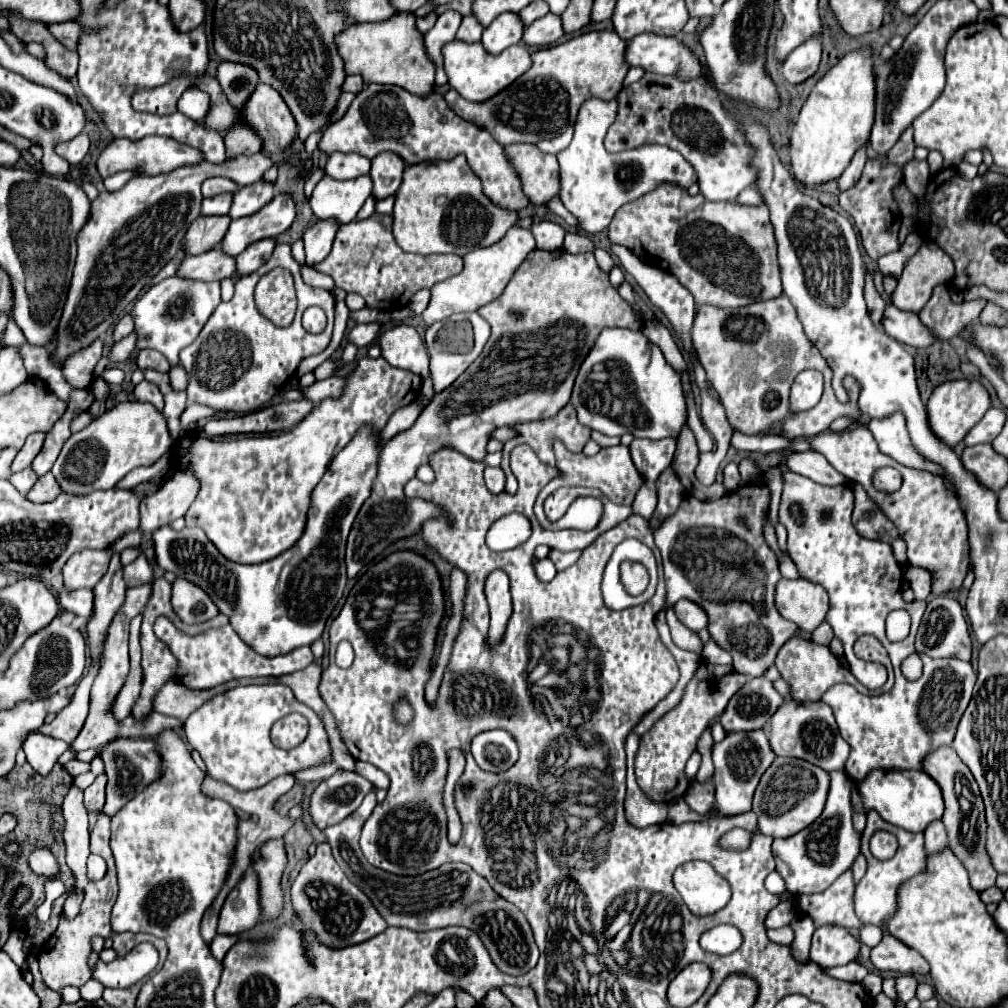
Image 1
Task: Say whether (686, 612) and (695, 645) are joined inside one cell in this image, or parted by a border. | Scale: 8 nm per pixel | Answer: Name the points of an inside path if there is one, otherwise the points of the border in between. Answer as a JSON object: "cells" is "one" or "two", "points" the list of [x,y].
{"cells":"two","points":[[673,606],[678,622],[681,622],[683,625],[685,625],[687,629],[696,630]]}

